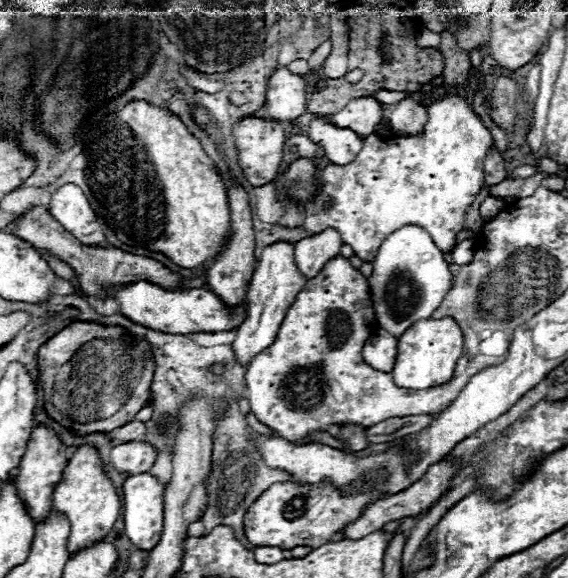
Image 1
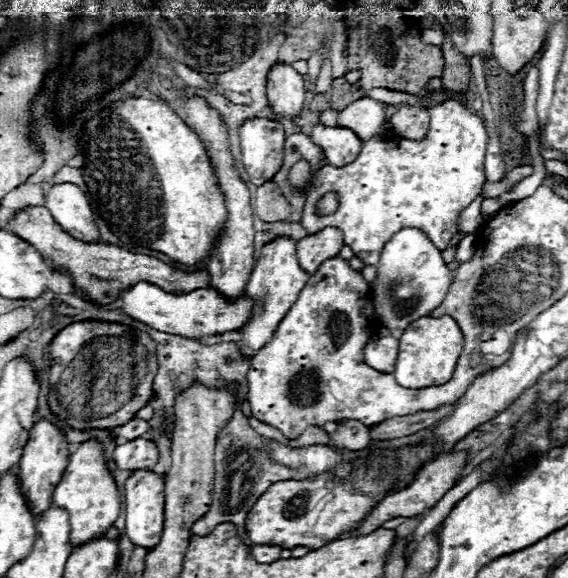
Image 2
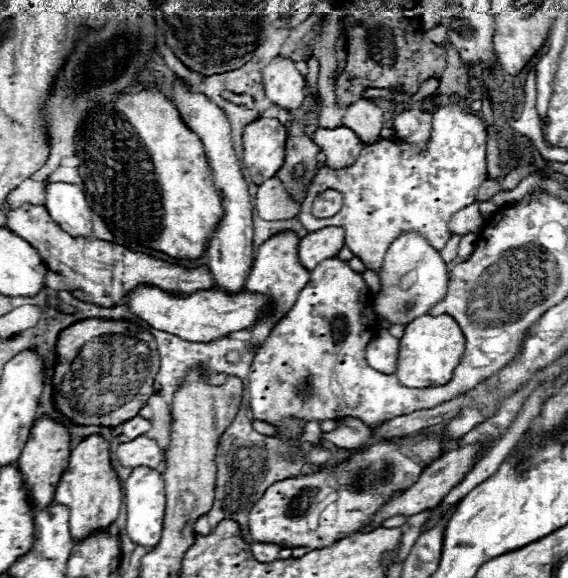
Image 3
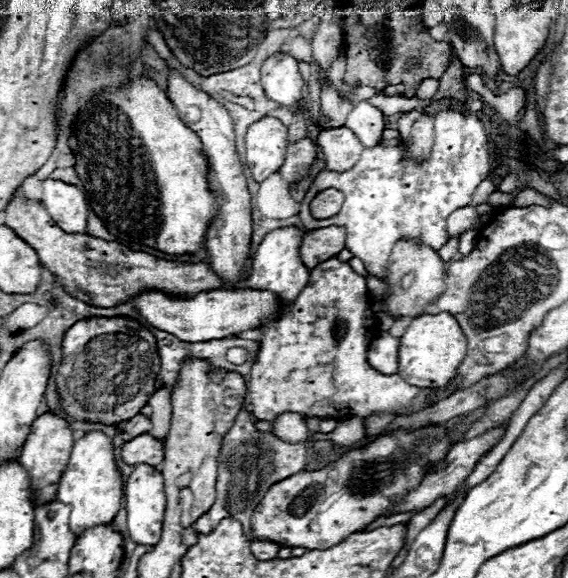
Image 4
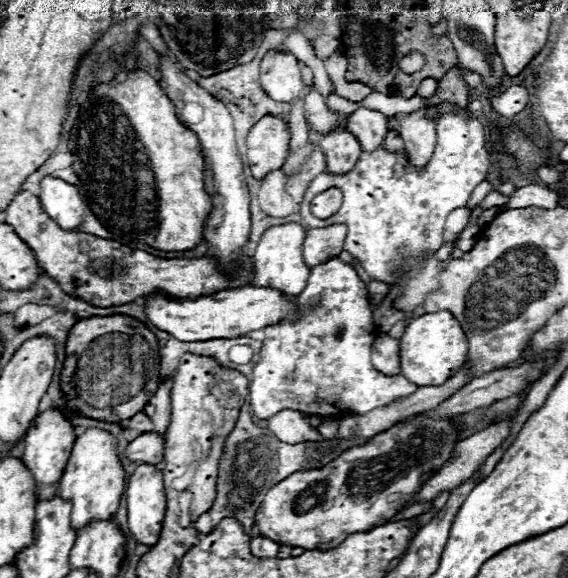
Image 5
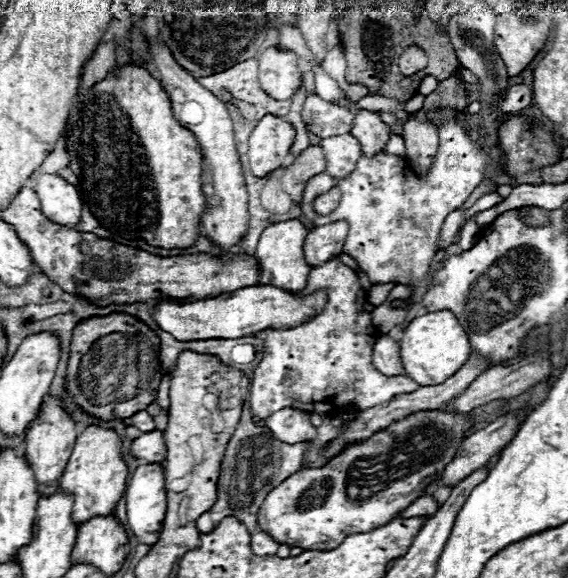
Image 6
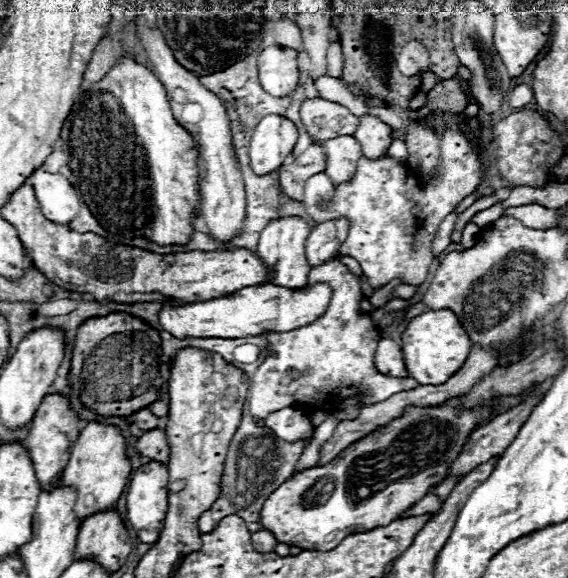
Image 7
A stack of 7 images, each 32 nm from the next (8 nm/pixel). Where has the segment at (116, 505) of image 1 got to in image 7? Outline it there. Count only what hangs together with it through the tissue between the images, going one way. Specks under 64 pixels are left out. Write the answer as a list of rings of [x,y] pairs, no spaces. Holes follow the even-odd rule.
[[[88,422],[86,428],[80,432],[70,460],[62,472],[62,484],[64,486],[76,486],[78,498],[76,498],[76,516],[88,518],[98,510],[106,510],[114,506],[128,486],[128,476],[132,472],[128,454],[126,454],[126,436],[122,430],[114,424],[100,424],[100,422]]]

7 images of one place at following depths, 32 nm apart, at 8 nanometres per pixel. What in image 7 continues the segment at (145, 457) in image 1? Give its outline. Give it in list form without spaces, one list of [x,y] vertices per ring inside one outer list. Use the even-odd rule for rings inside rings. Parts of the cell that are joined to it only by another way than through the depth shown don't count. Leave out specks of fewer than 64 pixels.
[[[162,428],[148,430],[144,436],[140,436],[136,440],[136,450],[142,456],[148,456],[150,460],[168,462],[170,446],[168,446],[168,440],[166,440],[166,430],[162,430]]]

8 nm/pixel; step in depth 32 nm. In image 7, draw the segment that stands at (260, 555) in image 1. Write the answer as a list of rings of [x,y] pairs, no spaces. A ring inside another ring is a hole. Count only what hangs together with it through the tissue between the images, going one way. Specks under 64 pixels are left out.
[[[258,530],[252,534],[252,546],[258,552],[274,552],[274,546],[278,544],[278,540],[274,540],[272,532],[266,530]]]

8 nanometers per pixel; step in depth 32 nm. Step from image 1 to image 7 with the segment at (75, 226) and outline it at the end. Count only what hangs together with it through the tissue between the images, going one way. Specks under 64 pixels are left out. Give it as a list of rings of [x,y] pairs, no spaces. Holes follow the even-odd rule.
[[[42,164],[30,174],[30,182],[42,214],[58,224],[68,224],[78,214],[78,196],[74,186],[60,172],[48,172]]]

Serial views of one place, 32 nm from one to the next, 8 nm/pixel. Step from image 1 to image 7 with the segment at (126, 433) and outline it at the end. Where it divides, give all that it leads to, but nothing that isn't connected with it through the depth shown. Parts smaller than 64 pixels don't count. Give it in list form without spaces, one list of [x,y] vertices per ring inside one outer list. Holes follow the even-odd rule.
[[[142,408],[142,410],[138,410],[138,412],[134,412],[134,416],[130,416],[128,418],[132,424],[136,424],[140,430],[152,430],[152,428],[156,428],[158,426],[158,416],[156,414],[152,414],[148,408]]]

